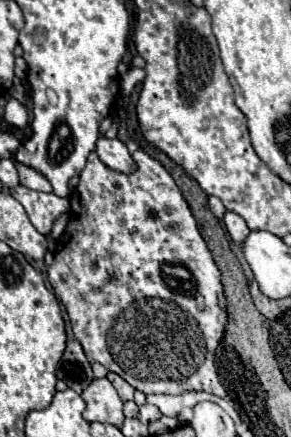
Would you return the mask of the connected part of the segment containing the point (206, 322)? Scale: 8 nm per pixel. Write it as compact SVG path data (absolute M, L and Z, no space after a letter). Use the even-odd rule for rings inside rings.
M142 149L134 151L132 157L138 171L124 175L108 169L96 153L88 155L86 169L80 173L80 181L70 195L70 221L64 235L56 241L48 281L66 307L72 333L90 361L118 373L146 395L206 391L226 397L214 367L214 351L228 321L220 271L170 173Z

